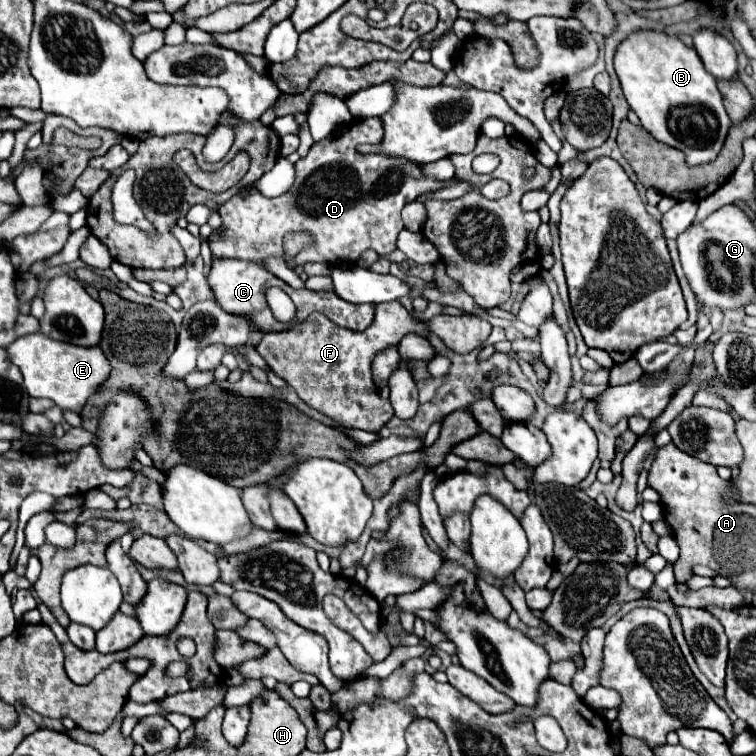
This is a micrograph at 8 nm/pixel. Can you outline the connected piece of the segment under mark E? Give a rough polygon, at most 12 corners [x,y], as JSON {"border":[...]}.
{"border":[[43,333],[7,347],[31,397],[81,415],[109,379],[99,347]]}

